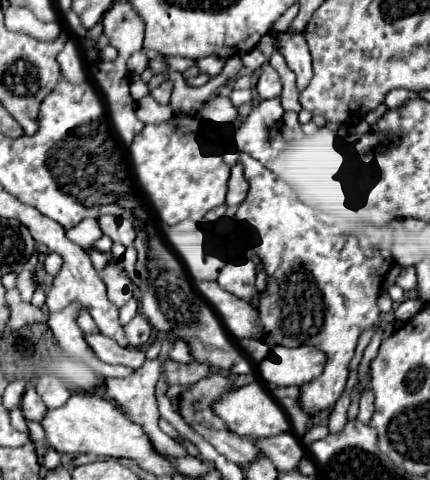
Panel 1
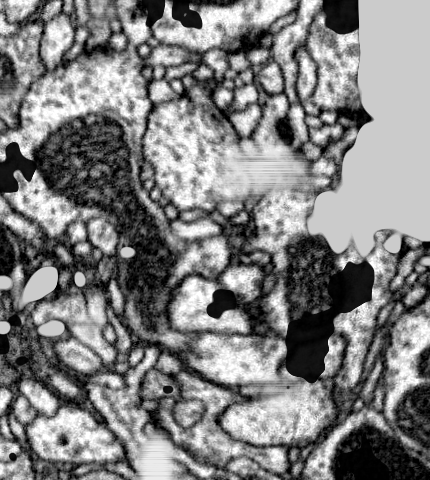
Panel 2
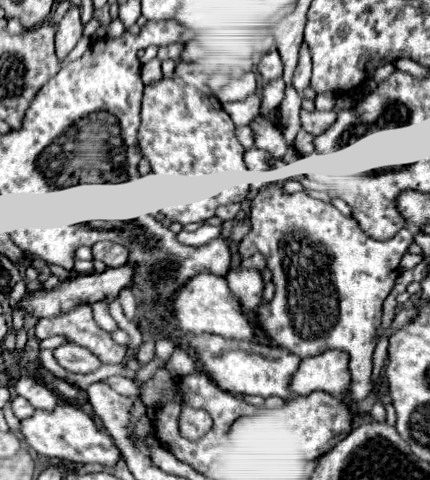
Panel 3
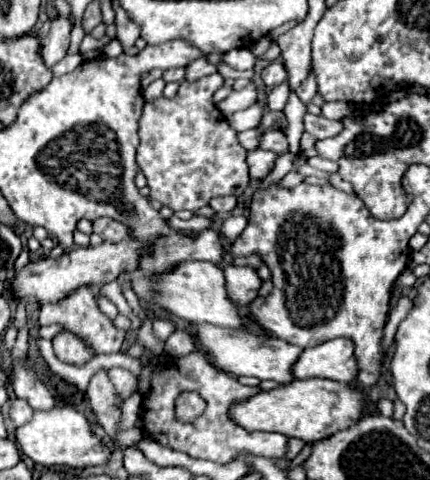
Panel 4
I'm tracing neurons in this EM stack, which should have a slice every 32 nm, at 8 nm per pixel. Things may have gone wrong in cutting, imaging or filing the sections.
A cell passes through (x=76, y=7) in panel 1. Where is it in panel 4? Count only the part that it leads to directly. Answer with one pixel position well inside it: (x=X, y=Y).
(x=93, y=17)

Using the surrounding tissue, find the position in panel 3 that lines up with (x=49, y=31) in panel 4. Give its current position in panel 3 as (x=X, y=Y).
(x=60, y=17)

